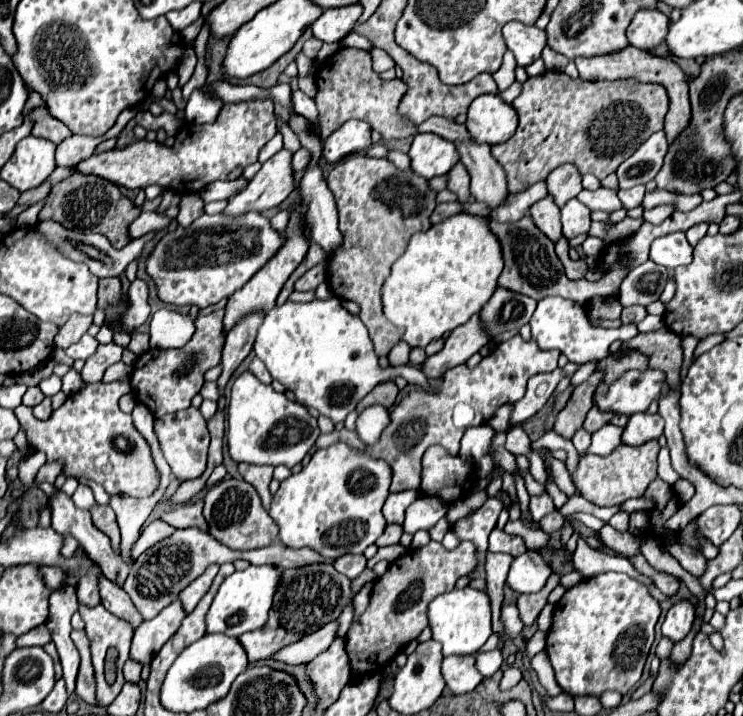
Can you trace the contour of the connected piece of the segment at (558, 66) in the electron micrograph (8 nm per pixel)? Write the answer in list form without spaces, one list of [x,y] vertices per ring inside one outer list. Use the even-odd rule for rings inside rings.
[[[546,46],[542,50],[541,58],[545,63],[546,70],[562,70],[567,64],[568,59],[562,54],[554,52],[549,46]]]

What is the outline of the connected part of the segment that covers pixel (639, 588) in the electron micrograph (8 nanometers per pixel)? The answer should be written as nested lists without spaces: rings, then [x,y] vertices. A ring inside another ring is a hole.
[[[604,572],[566,590],[556,604],[546,652],[558,686],[570,696],[600,696],[606,690],[626,694],[642,676],[654,642],[660,604],[650,588],[628,574]]]

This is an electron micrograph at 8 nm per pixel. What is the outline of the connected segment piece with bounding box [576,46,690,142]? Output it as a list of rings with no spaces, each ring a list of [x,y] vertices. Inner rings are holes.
[[[628,46],[622,52],[616,52],[614,56],[598,56],[598,60],[576,60],[578,72],[582,80],[616,80],[616,78],[636,78],[642,82],[658,82],[666,88],[670,98],[670,108],[666,114],[664,132],[668,136],[668,142],[678,136],[690,122],[690,102],[688,102],[688,80],[686,74],[680,70],[680,66],[670,58],[658,58],[646,50]]]

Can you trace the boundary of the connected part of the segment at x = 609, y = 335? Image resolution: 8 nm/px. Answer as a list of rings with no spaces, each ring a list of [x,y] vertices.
[[[542,298],[530,318],[532,326],[532,338],[538,342],[542,350],[560,350],[568,362],[572,364],[586,364],[590,360],[604,360],[606,348],[616,340],[630,340],[638,334],[634,324],[626,324],[616,330],[596,330],[588,324],[586,314],[582,305],[566,298]]]

